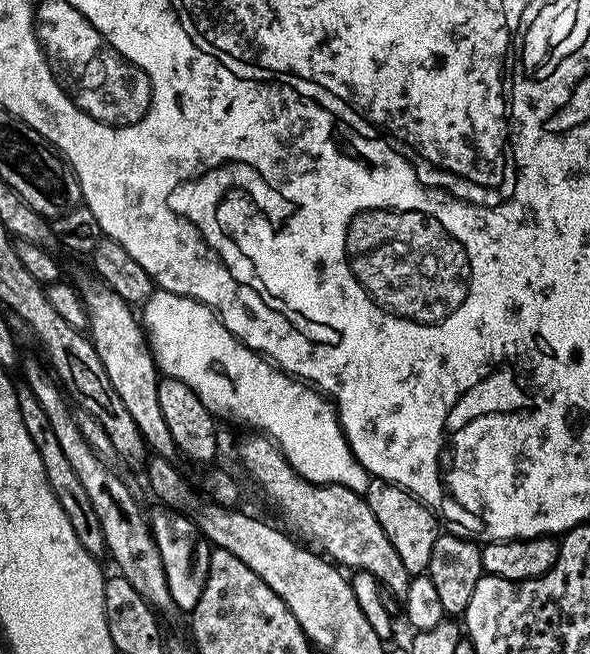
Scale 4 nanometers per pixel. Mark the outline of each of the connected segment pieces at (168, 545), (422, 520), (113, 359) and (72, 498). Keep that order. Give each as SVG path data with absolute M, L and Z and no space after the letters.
M164 506L157 509L152 520L150 516L152 540L162 558L162 570L166 570L166 586L170 586L172 603L188 614L194 606L198 606L198 598L202 598L202 590L206 586L210 545L189 517Z
M375 478L368 481L366 499L370 510L374 510L374 518L378 518L378 526L382 526L386 538L390 538L390 546L394 546L405 570L410 574L427 573L430 550L434 548L438 535L438 520L432 509L405 488Z
M91 278L84 285L79 285L79 297L83 300L88 312L87 335L92 341L94 350L98 350L98 358L102 358L102 366L106 366L106 375L114 385L118 398L122 398L130 418L134 418L134 426L138 426L140 436L145 445L155 455L172 458L177 455L176 443L166 426L166 418L162 415L162 406L158 406L158 386L162 376L156 366L156 358L142 329L141 321L134 313L133 305L127 304L114 290L110 290L99 278Z
M20 382L16 384L16 397L18 398L18 410L22 414L22 422L26 425L26 434L30 434L30 442L38 450L38 458L42 458L42 470L46 470L46 478L50 482L50 490L54 490L54 498L58 498L58 506L66 510L66 518L70 518L70 526L74 526L74 534L78 534L78 542L93 554L100 554L105 551L104 535L102 534L102 522L98 522L98 513L90 503L82 481L78 479L78 473L70 466L64 451L60 449L58 438L50 422L42 410L38 398L28 389L28 385Z

